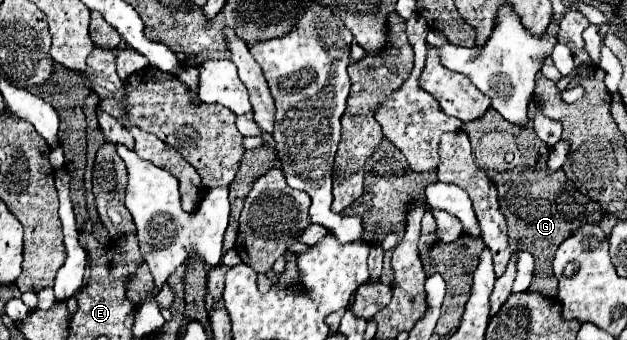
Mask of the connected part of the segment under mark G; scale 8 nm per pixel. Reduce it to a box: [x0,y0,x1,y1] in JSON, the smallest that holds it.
[462,108,604,298]

